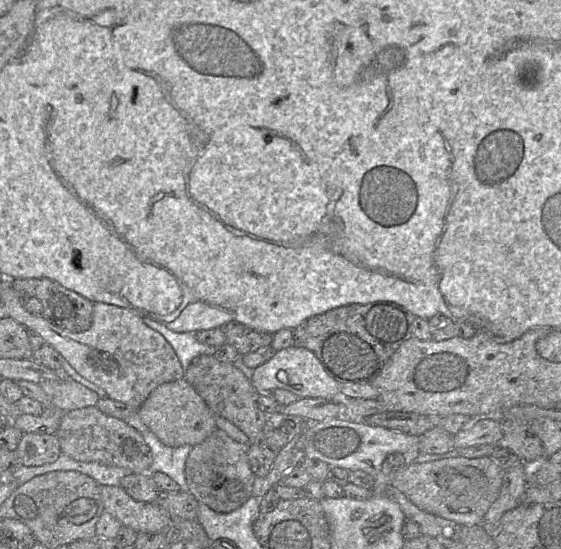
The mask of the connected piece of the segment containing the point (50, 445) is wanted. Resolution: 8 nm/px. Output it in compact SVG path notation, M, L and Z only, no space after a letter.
M24 433L14 453L21 466L35 467L55 462L62 451L56 434Z

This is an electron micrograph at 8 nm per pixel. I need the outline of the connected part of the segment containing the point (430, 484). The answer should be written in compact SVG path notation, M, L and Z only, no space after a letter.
M487 456L412 462L394 469L396 470L391 478L391 484L404 493L413 504L423 511L459 525L482 524L488 509L500 493L505 472Z

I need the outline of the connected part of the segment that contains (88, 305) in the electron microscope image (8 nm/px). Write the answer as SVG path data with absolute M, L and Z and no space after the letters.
M49 278L9 279L14 290L22 298L35 297L42 304L42 317L63 331L85 332L92 326L93 303L73 290L63 287Z

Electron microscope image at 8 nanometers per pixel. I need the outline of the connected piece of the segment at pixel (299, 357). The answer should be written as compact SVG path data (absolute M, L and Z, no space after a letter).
M289 347L277 351L268 362L254 369L250 377L258 393L271 393L284 389L301 398L332 398L341 394L341 385L325 370L316 355L302 347Z

